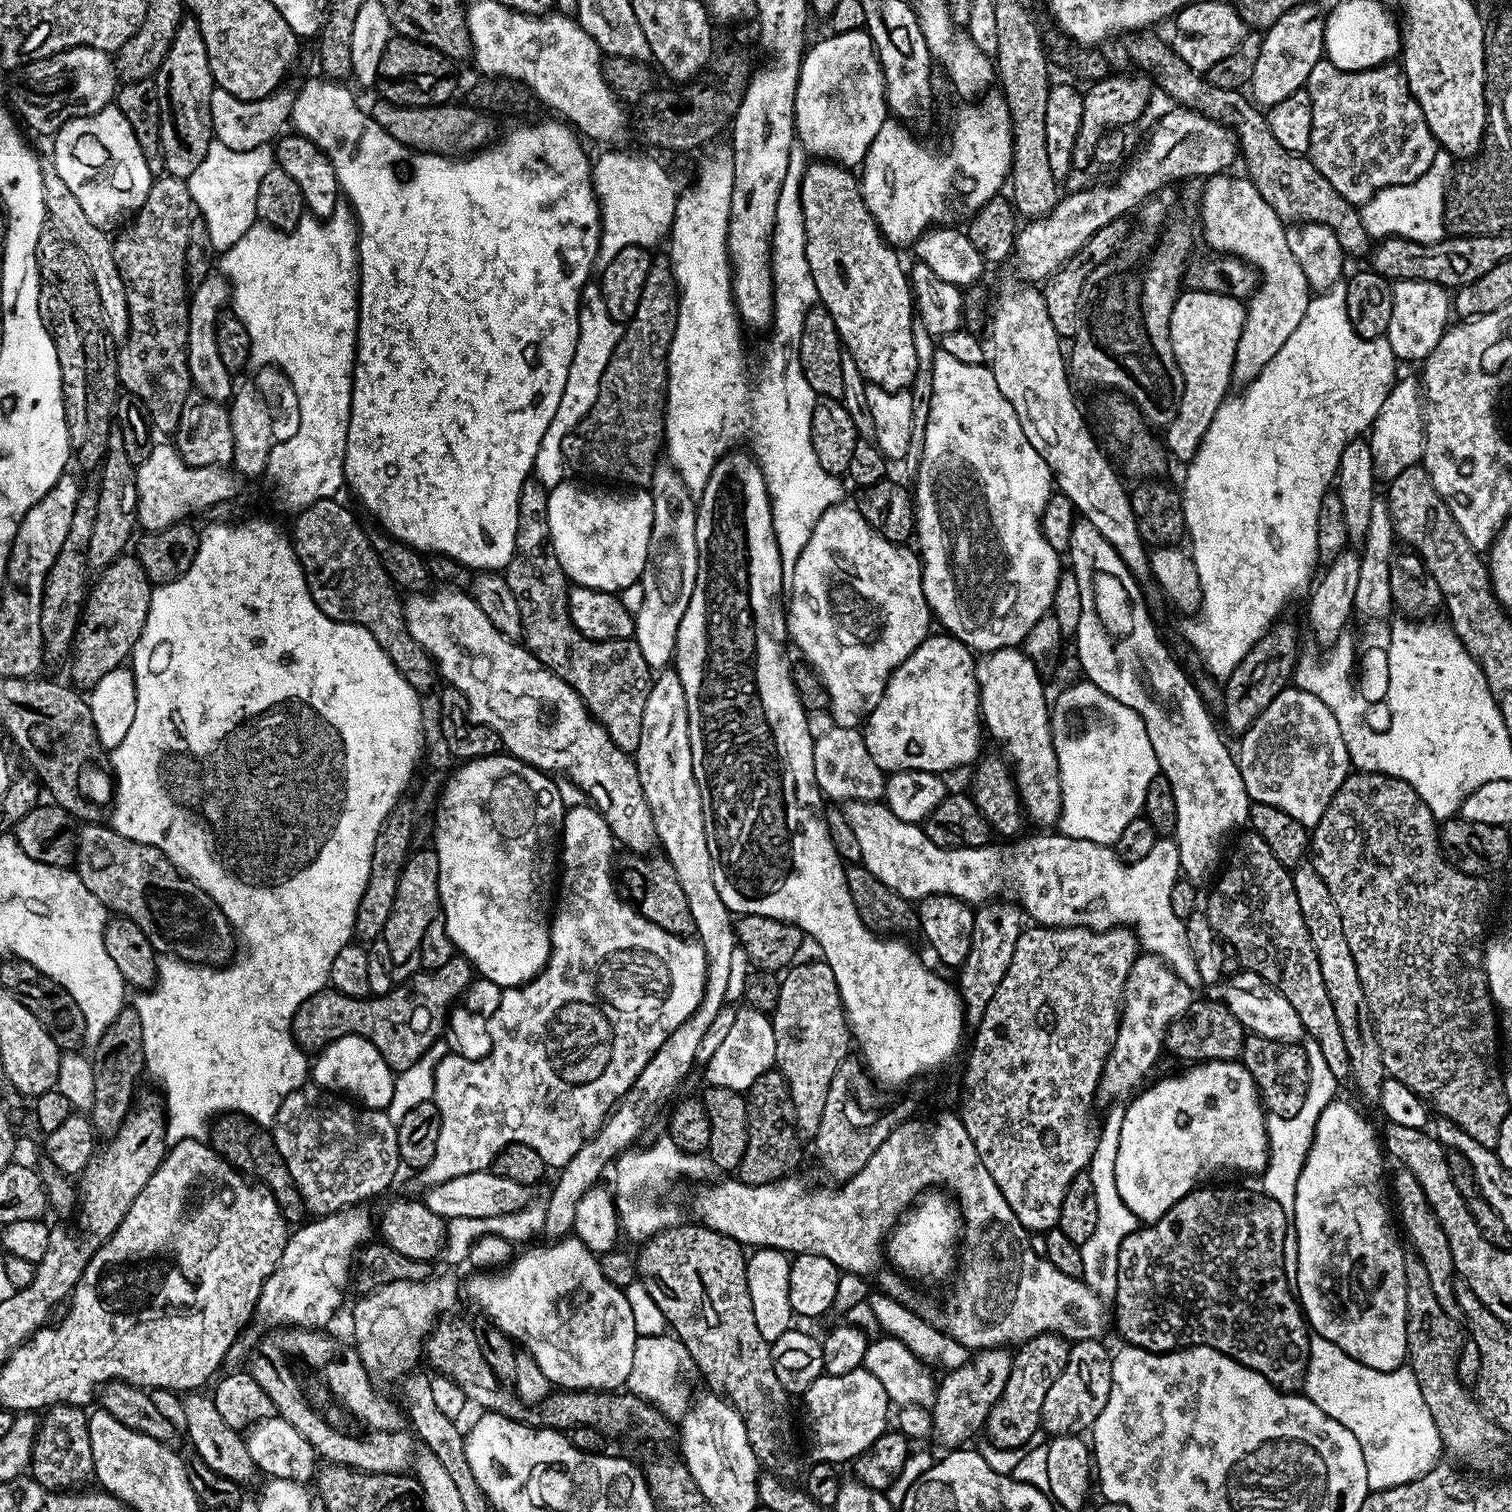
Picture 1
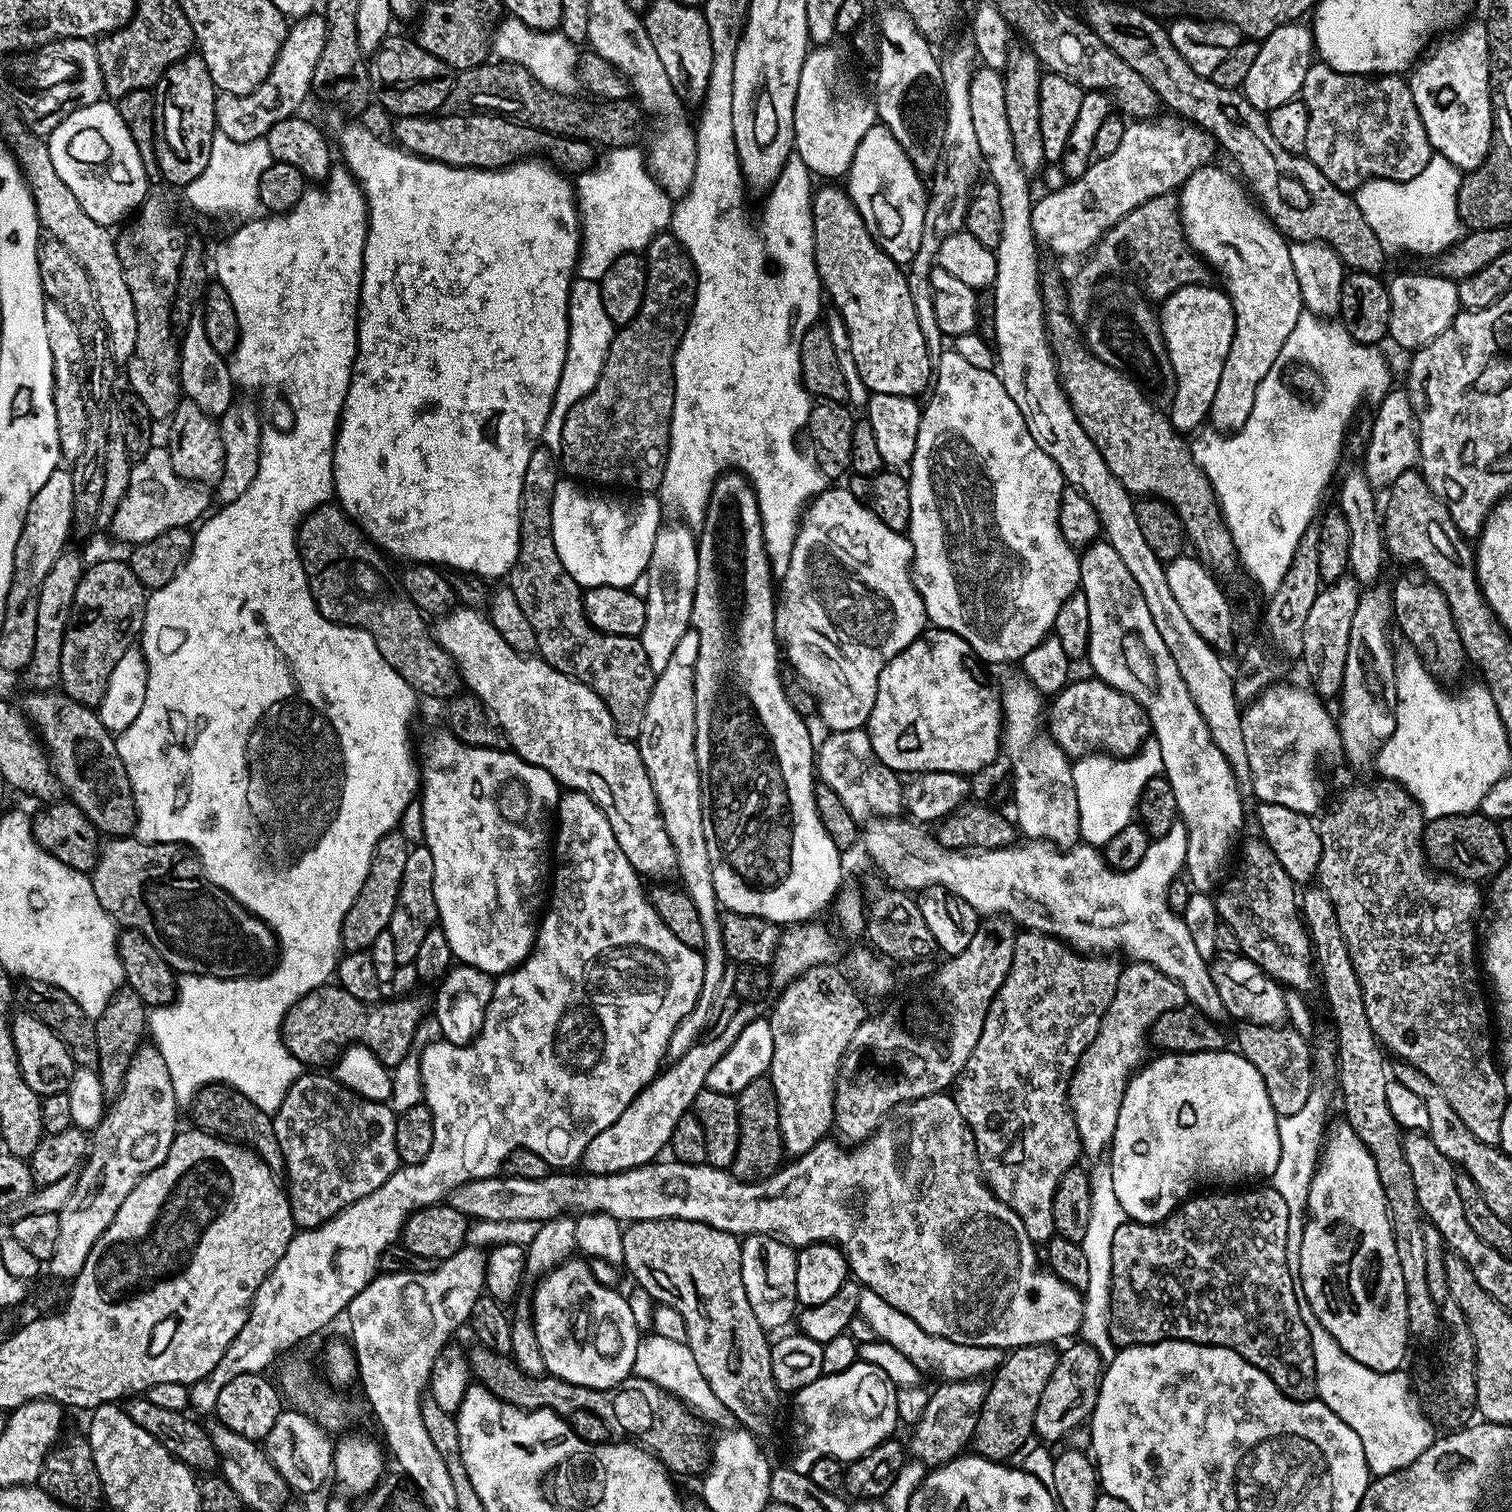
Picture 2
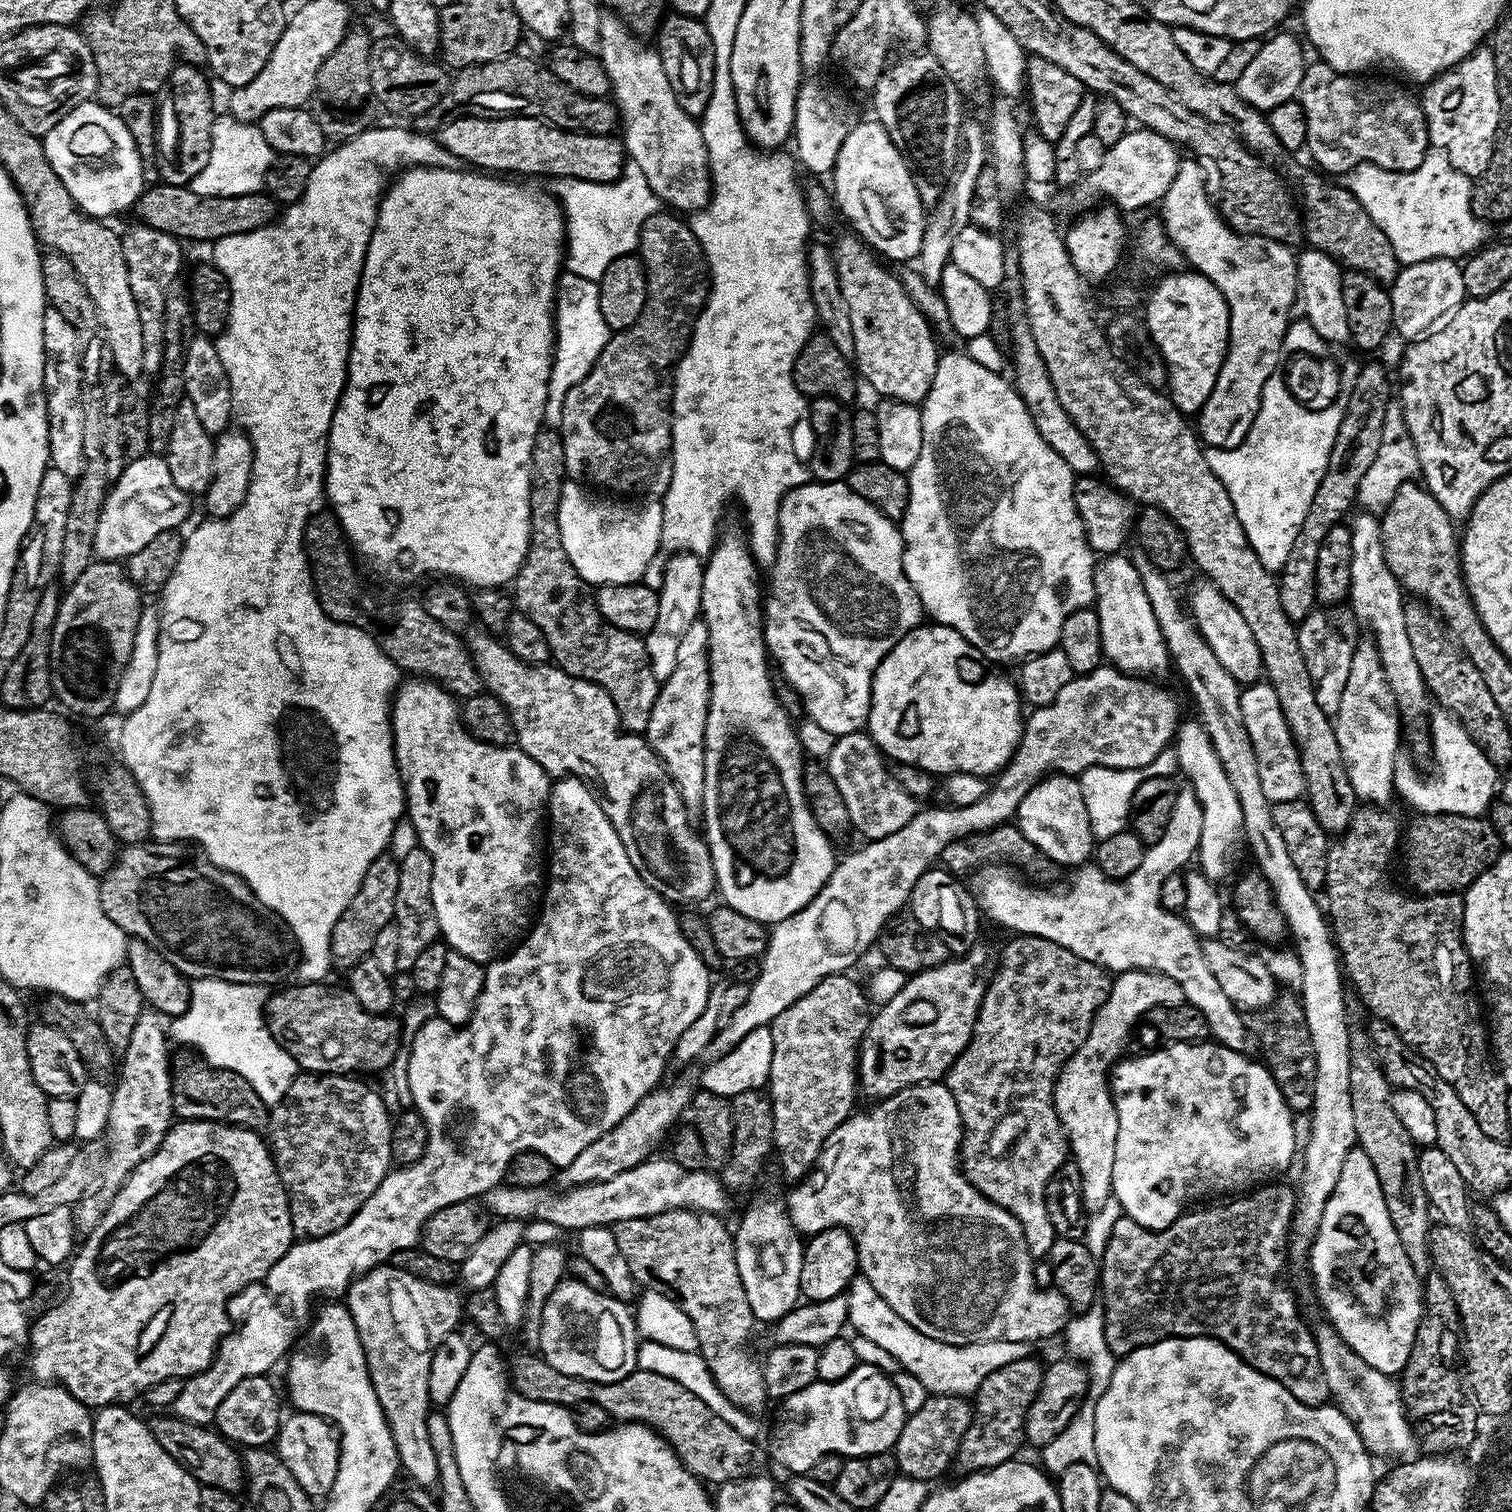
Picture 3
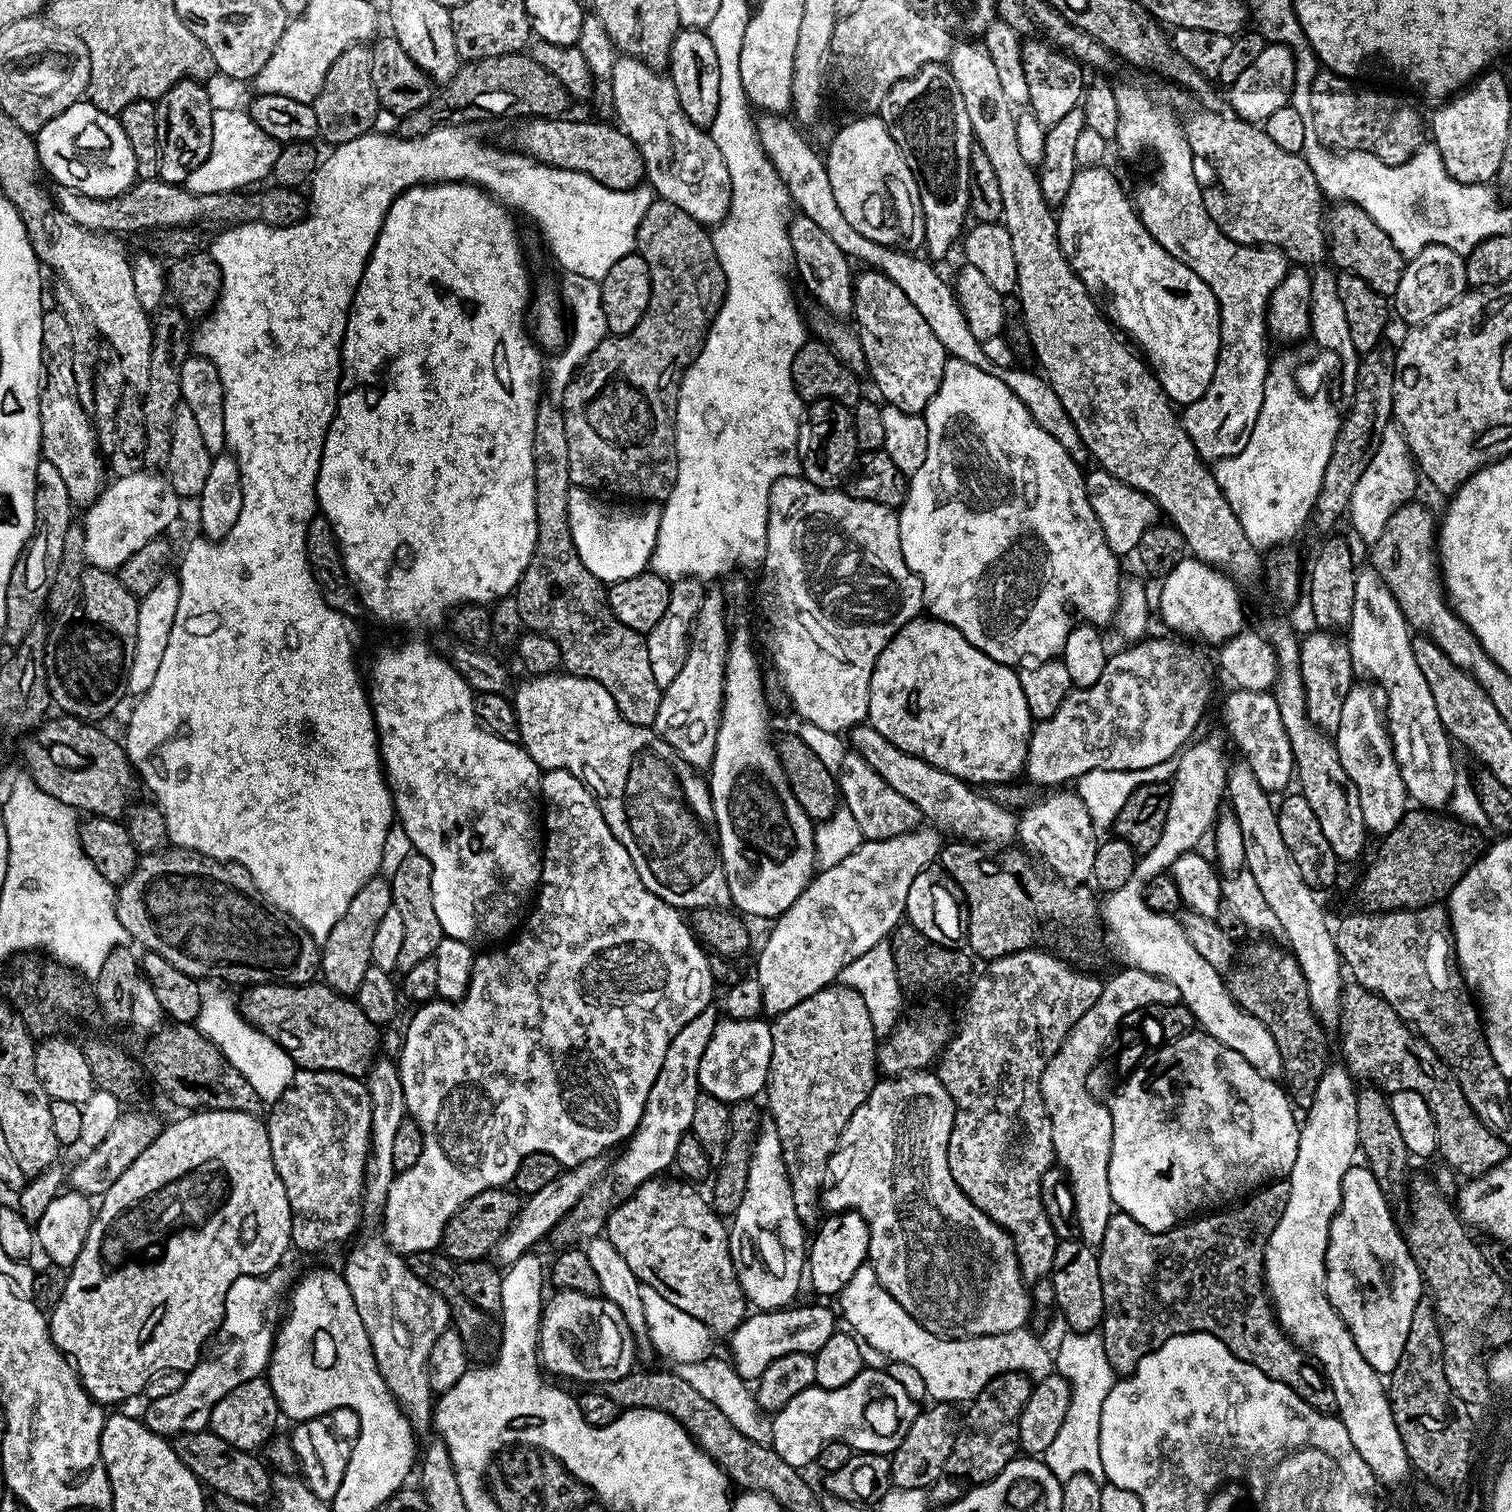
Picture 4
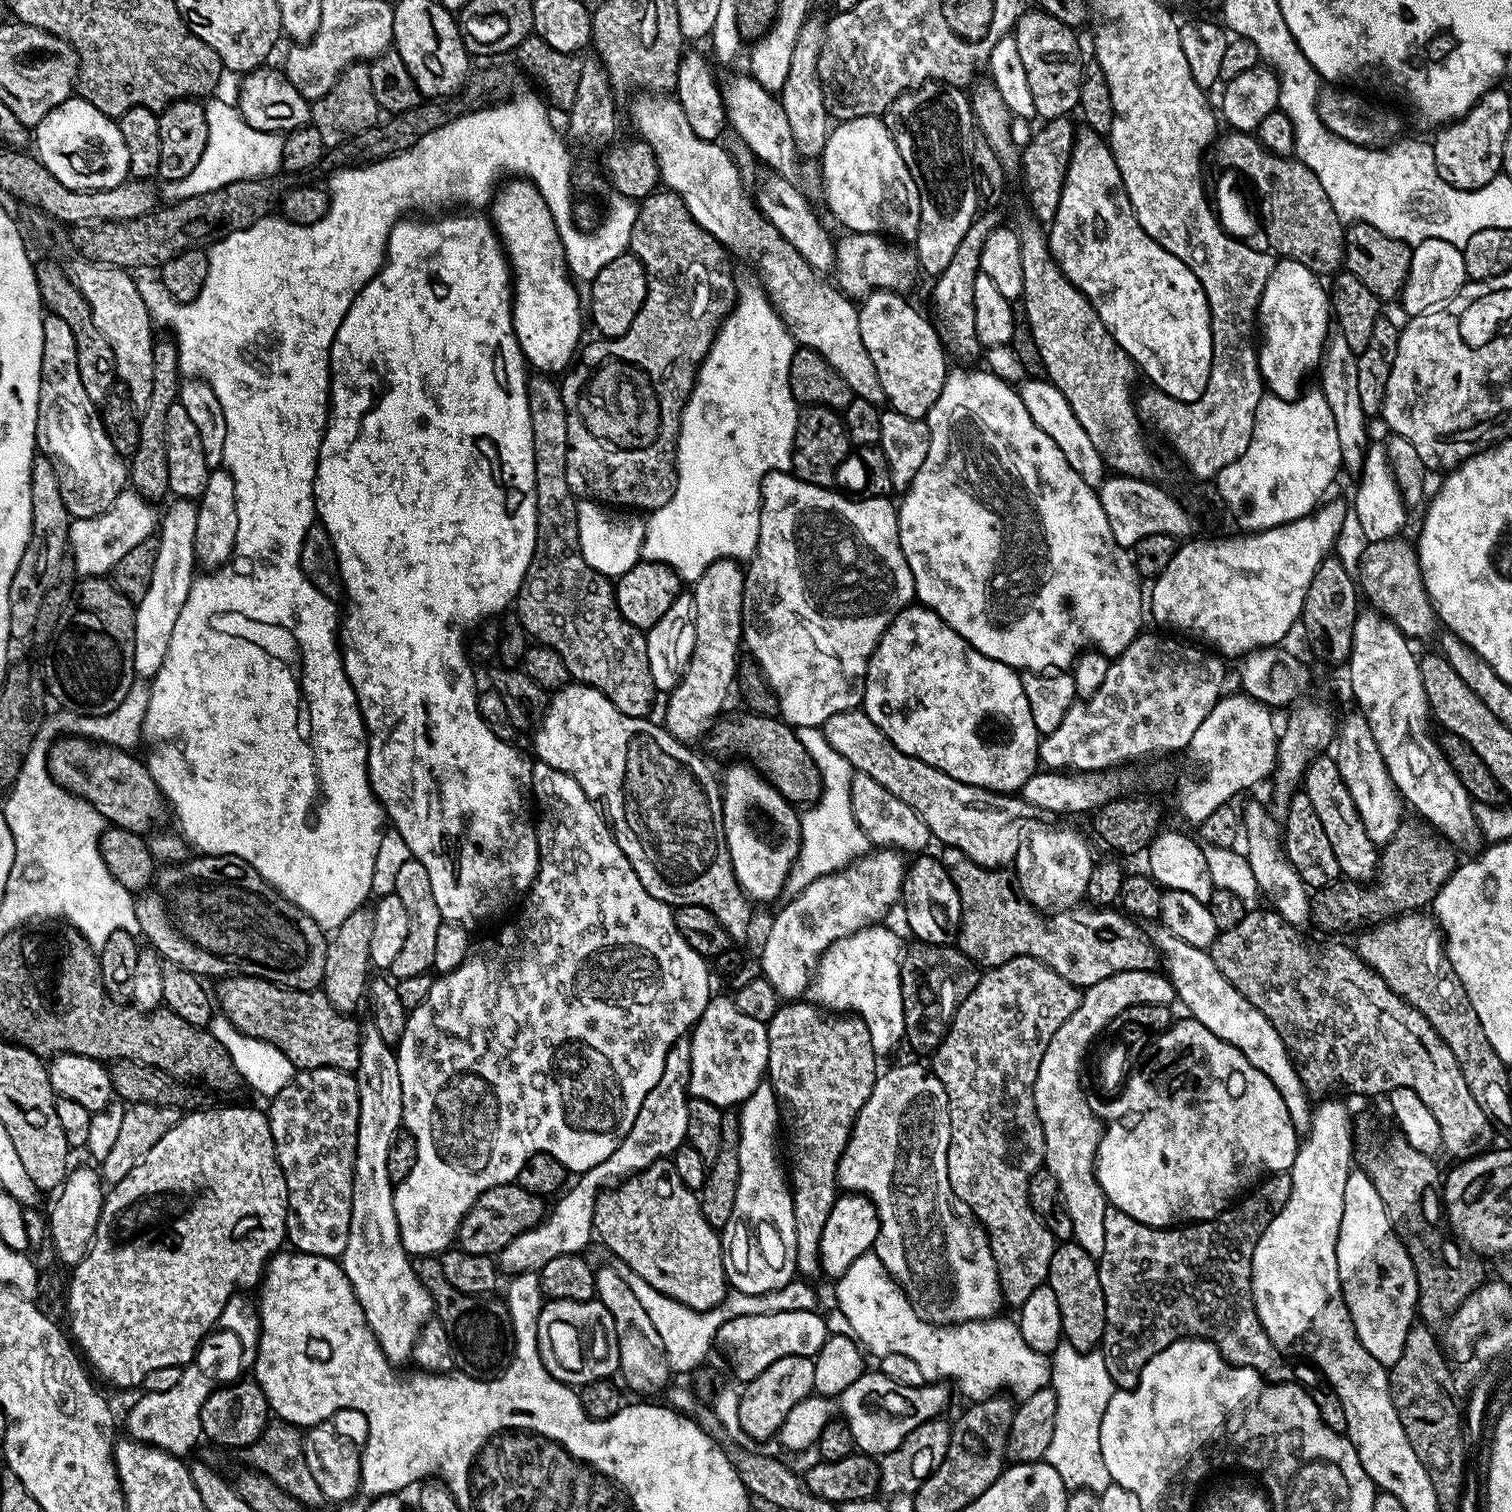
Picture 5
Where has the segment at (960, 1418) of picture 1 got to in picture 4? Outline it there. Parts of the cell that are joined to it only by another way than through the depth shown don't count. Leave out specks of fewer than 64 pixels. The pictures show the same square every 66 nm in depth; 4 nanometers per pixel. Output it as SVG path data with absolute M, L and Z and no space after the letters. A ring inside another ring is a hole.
M936 1402L932 1407L919 1411L902 1442L890 1454L891 1478L895 1487L902 1489L927 1489L941 1476L946 1458L950 1456L956 1441L960 1416L948 1402Z

